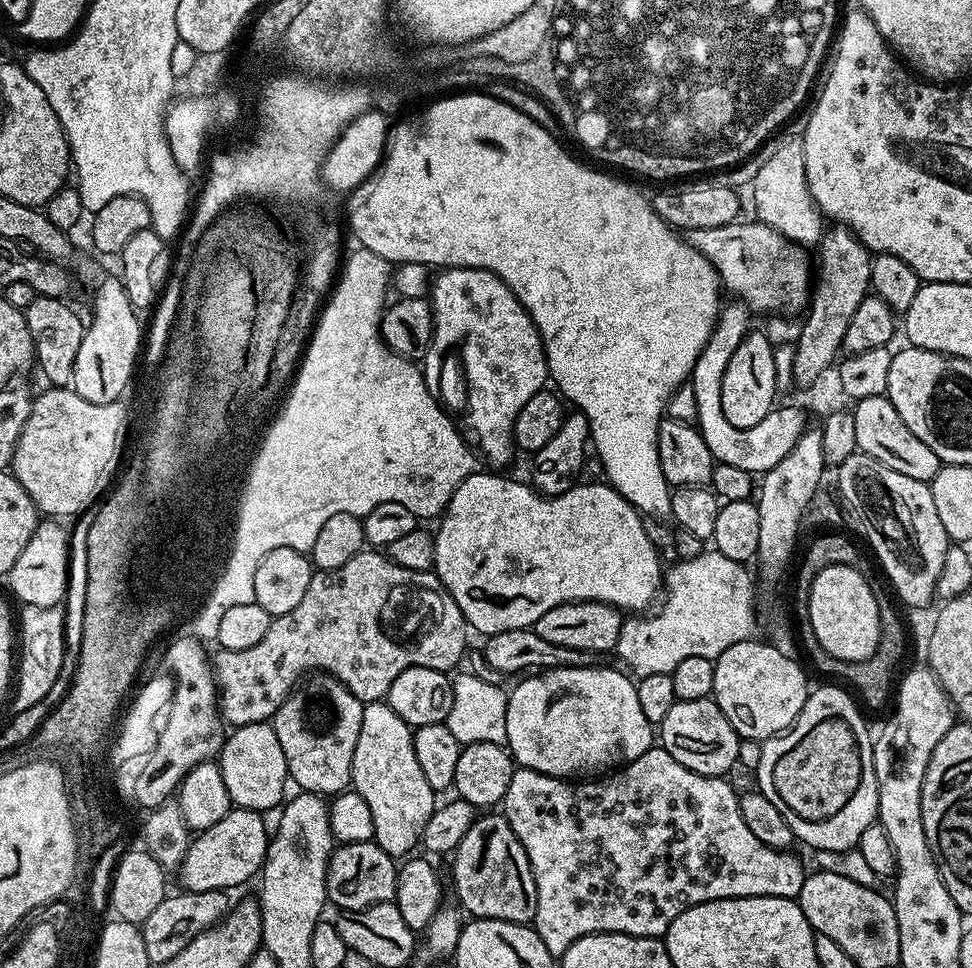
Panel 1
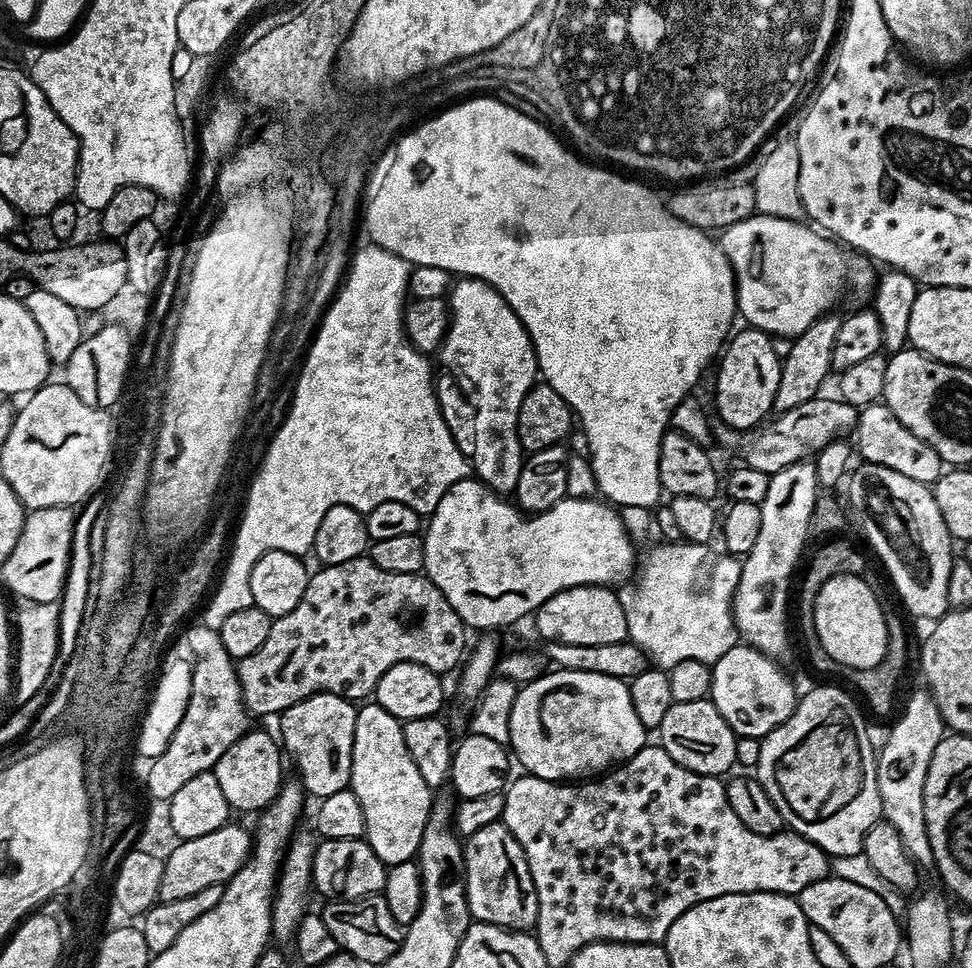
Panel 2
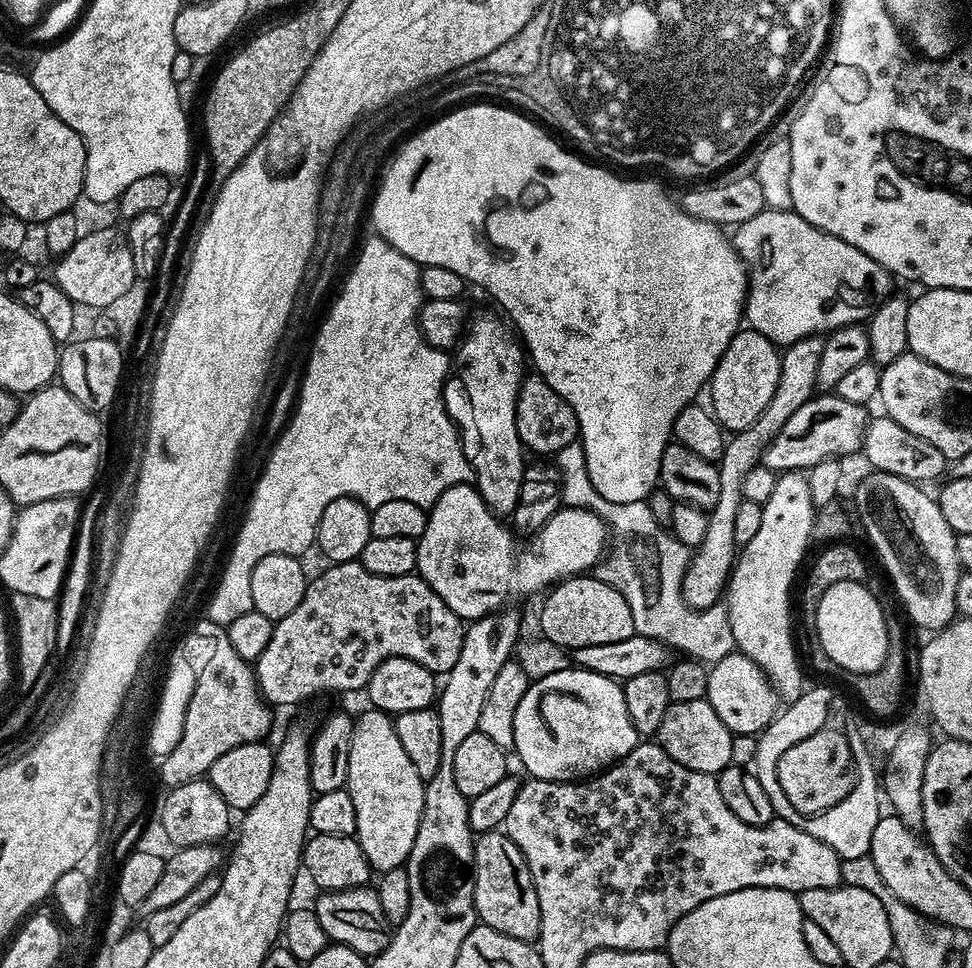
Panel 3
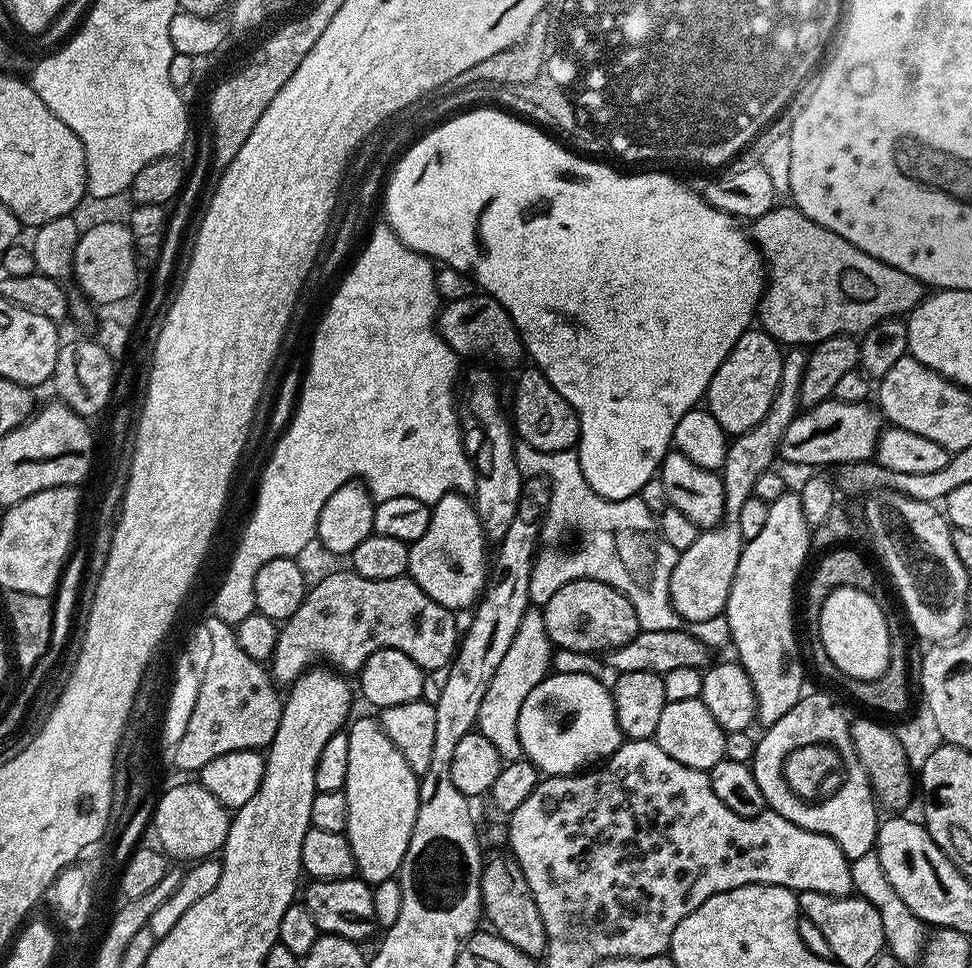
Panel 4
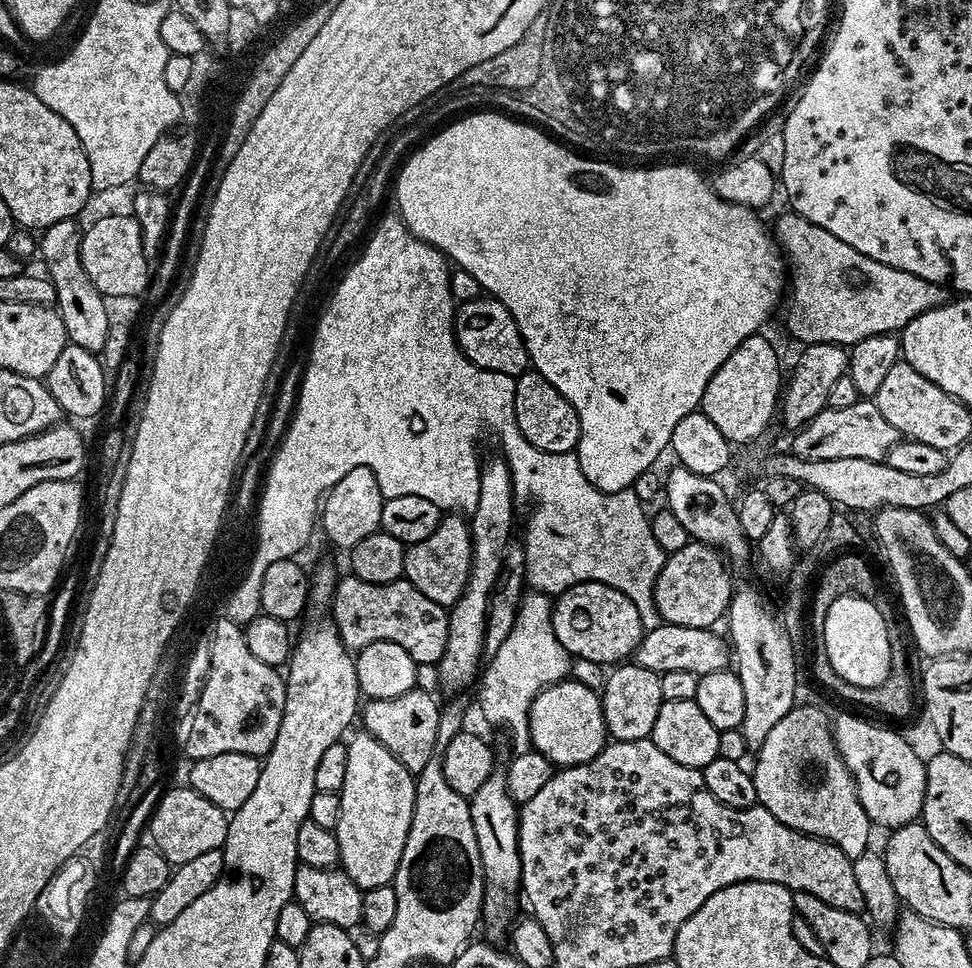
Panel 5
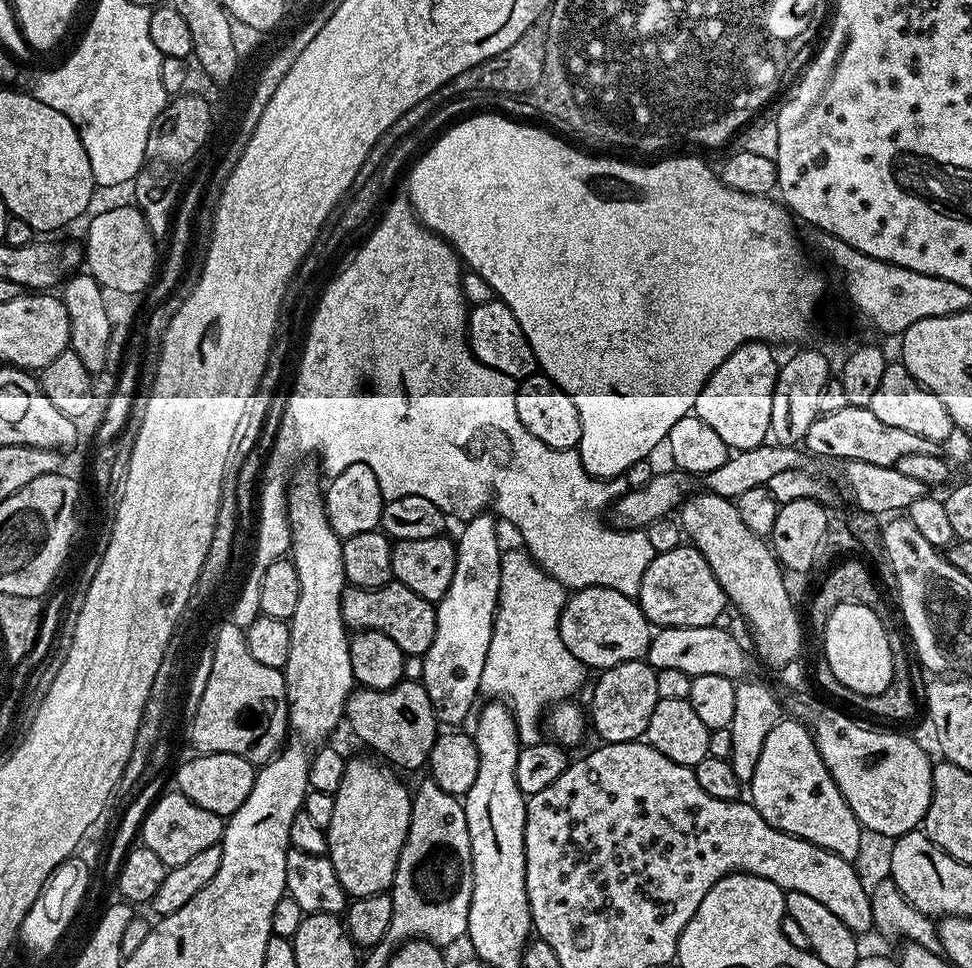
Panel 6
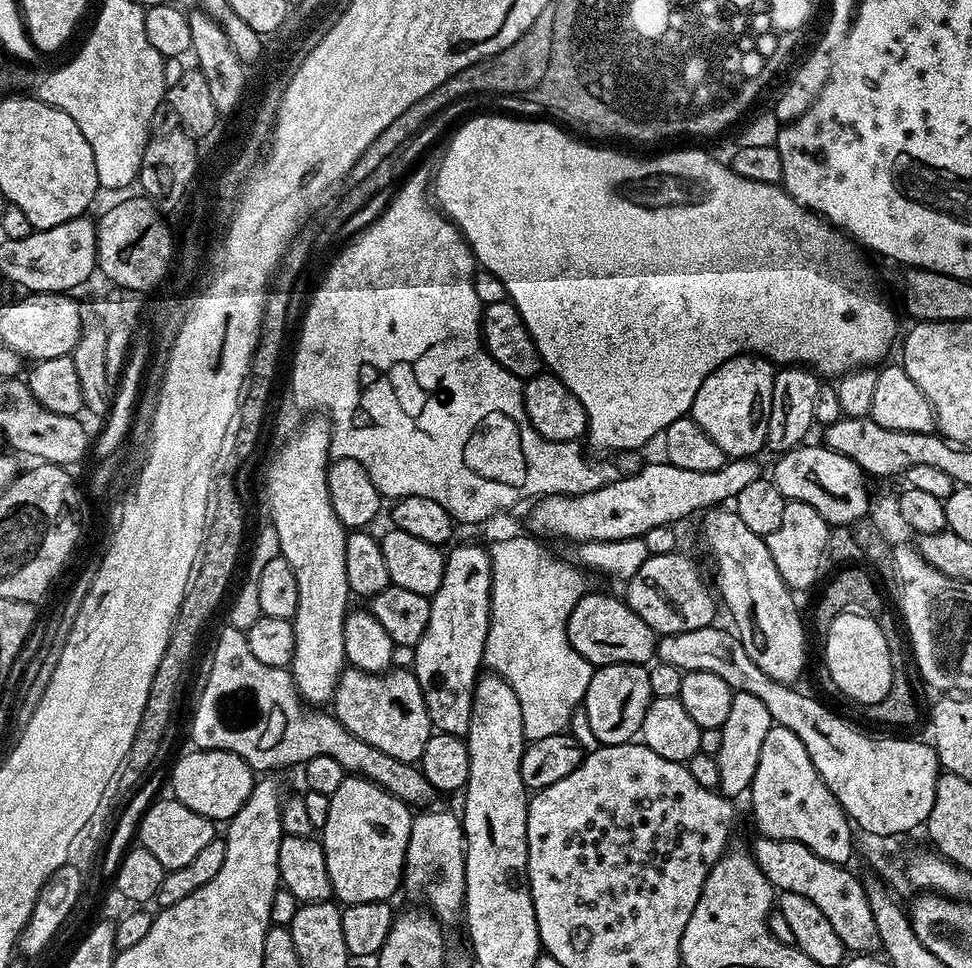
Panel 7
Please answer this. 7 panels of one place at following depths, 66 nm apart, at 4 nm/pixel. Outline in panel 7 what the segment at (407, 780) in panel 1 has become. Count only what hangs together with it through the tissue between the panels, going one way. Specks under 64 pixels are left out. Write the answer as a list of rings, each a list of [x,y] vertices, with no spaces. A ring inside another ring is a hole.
[[[349,775],[342,782],[342,786],[338,786],[338,790],[334,790],[334,794],[329,796],[330,814],[326,818],[326,826],[322,830],[322,843],[324,845],[324,853],[326,854],[326,870],[330,874],[330,882],[332,883],[332,895],[341,905],[347,906],[357,904],[358,902],[378,902],[379,900],[391,901],[392,895],[395,894],[396,888],[401,887],[402,877],[404,875],[404,859],[406,858],[406,846],[410,842],[410,826],[412,825],[413,813],[410,811],[409,805],[403,804],[398,798],[394,798],[394,794],[390,794],[386,790],[382,790],[374,782],[365,780],[362,776]]]

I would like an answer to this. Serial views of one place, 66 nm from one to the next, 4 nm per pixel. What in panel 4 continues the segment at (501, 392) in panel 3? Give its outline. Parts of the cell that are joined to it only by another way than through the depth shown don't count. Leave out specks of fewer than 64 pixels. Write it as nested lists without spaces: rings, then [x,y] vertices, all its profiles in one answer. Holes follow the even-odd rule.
[[[472,372],[468,376],[468,384],[472,387],[472,412],[480,423],[480,436],[484,439],[480,444],[480,453],[474,456],[474,503],[484,535],[489,541],[499,542],[506,538],[506,530],[514,518],[514,513],[518,511],[518,498],[522,494],[525,477],[520,476],[520,464],[516,461],[517,441],[514,439],[514,428],[506,415],[505,405],[504,408],[500,405],[495,378],[488,372]]]

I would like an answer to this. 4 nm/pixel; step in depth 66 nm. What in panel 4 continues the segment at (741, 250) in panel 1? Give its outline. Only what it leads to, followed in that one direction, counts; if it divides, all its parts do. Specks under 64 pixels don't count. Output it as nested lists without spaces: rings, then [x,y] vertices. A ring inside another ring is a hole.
[[[795,206],[787,207],[771,208],[750,228],[751,239],[766,261],[766,287],[760,297],[758,324],[781,345],[815,346],[835,336],[856,338],[878,322],[903,317],[924,299],[926,288],[919,280],[894,270],[894,266],[886,266],[886,262],[878,262],[878,258],[870,258],[870,254],[846,242],[846,238],[838,238],[838,234],[806,218]]]

